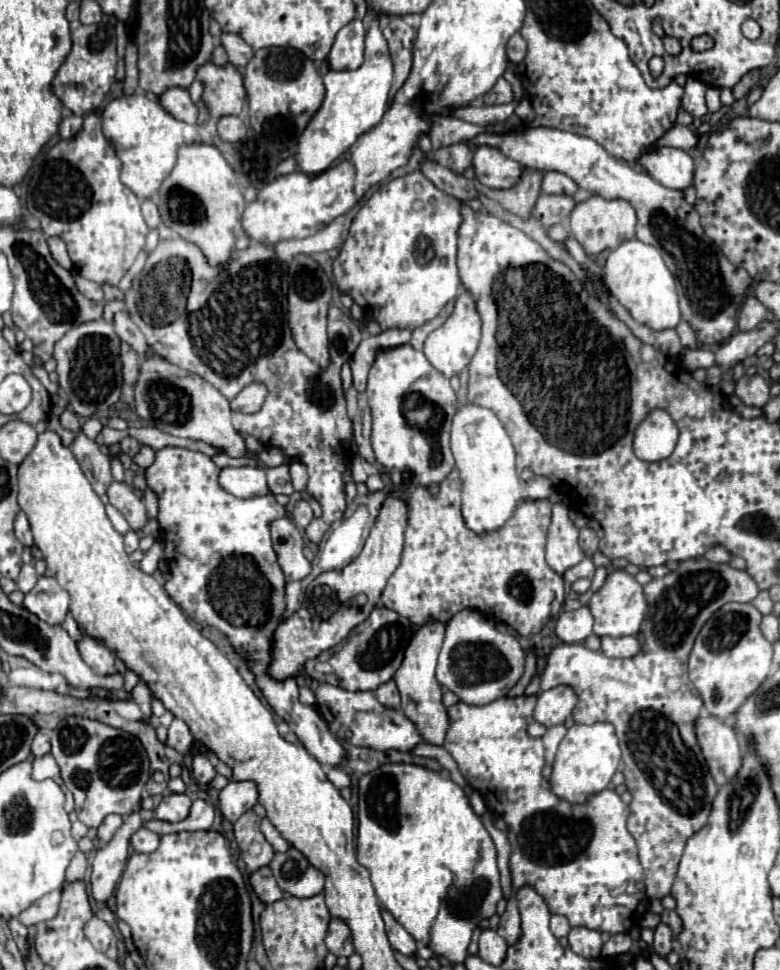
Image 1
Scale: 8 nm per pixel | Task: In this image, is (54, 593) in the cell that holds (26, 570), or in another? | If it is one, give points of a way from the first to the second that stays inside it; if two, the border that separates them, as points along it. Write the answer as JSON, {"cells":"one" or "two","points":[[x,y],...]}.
{"cells":"two","points":[[24,594],[29,593],[29,591],[31,591],[31,589],[35,587],[37,581],[40,579],[40,575]]}

